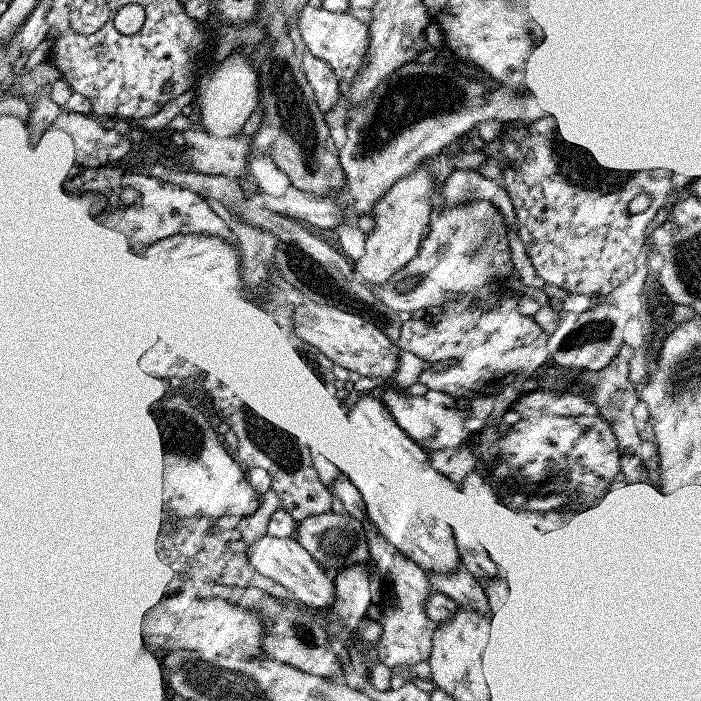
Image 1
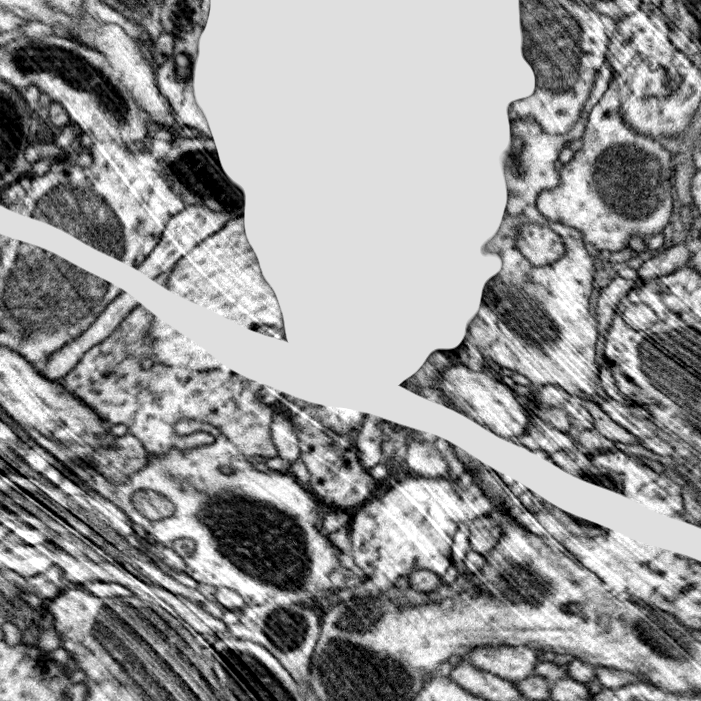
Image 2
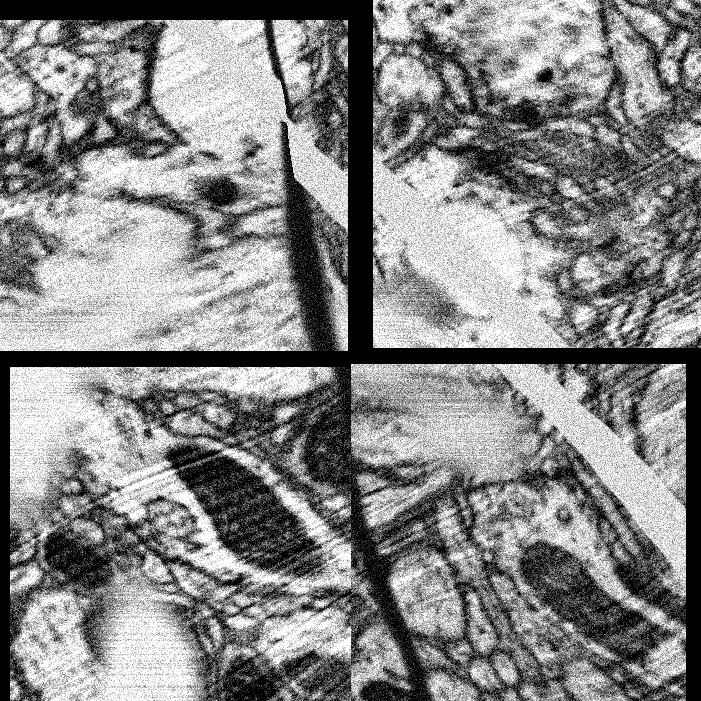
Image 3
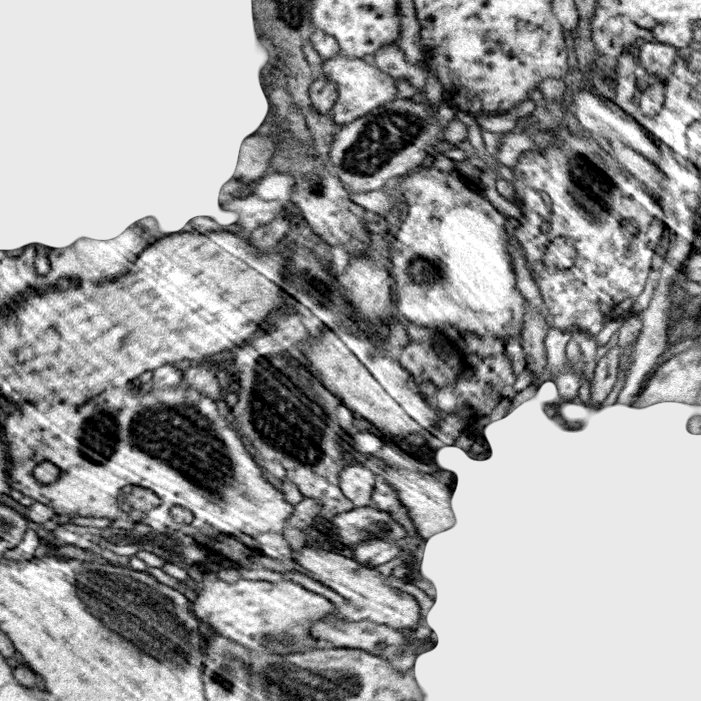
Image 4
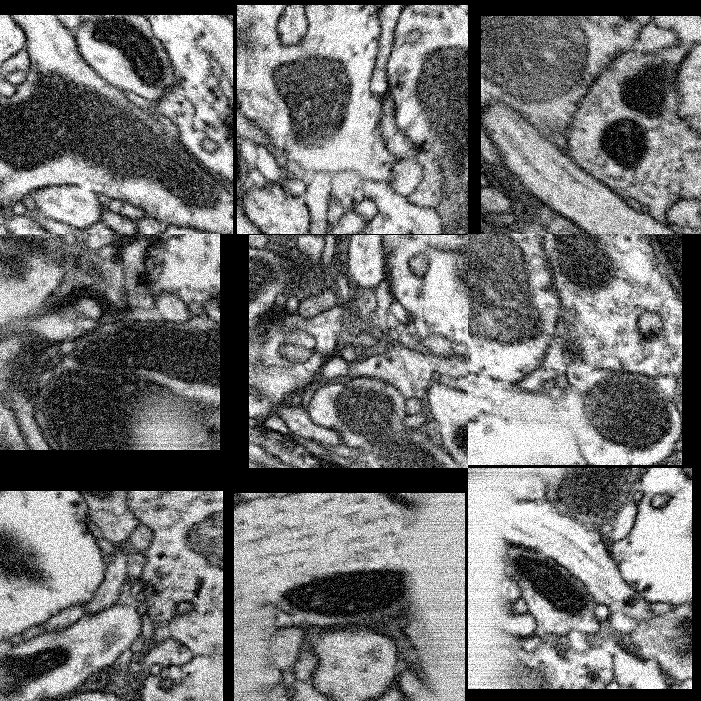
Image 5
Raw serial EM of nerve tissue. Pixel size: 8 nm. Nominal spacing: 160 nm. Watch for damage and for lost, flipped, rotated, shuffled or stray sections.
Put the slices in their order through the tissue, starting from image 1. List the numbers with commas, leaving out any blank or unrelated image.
1, 4, 3, 2, 5

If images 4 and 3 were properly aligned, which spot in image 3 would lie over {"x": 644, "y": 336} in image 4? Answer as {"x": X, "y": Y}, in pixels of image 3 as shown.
{"x": 671, "y": 312}

